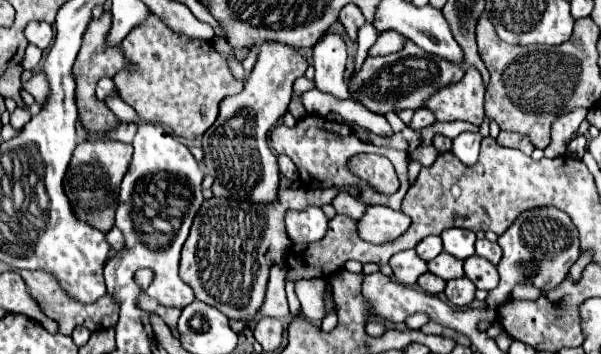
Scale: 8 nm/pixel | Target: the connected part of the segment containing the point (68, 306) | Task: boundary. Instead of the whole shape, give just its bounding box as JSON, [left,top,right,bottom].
[18,270,118,335]

